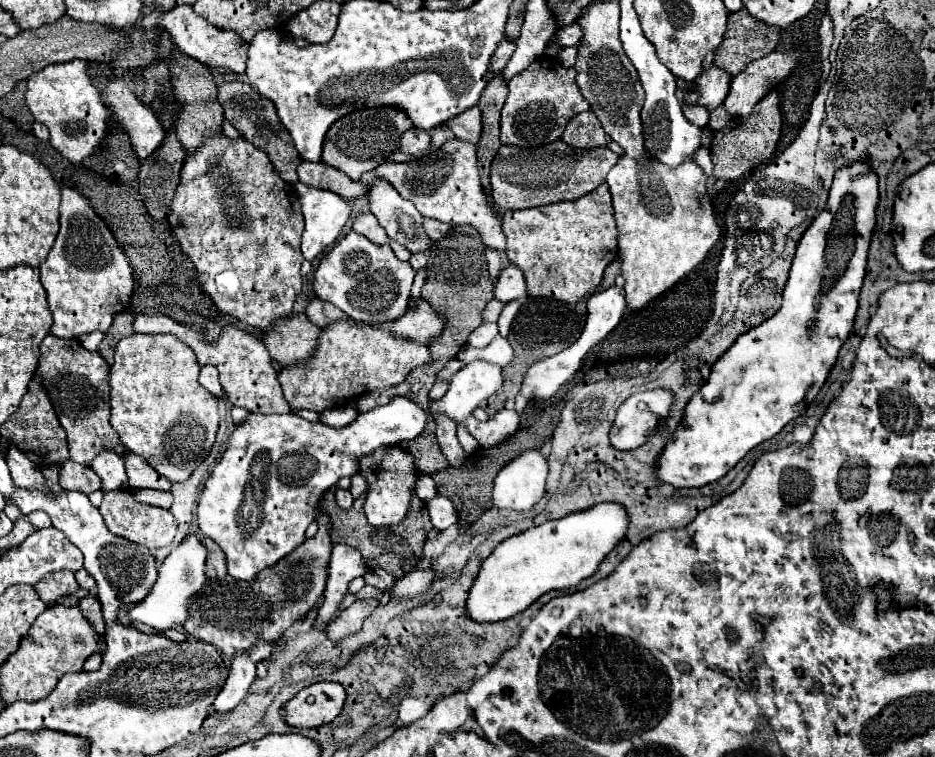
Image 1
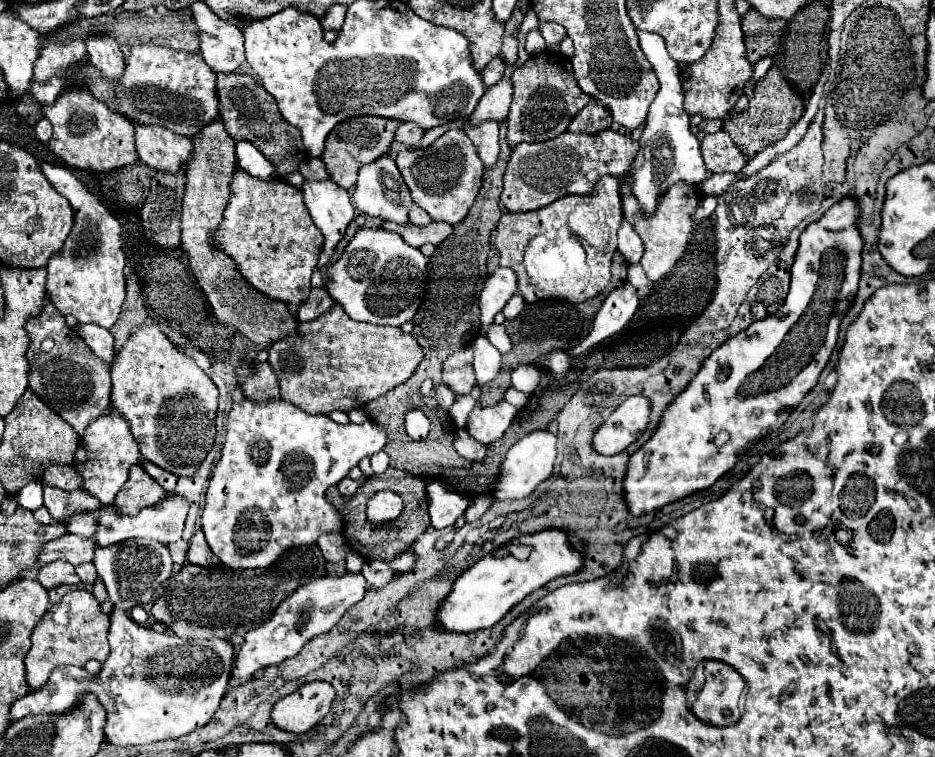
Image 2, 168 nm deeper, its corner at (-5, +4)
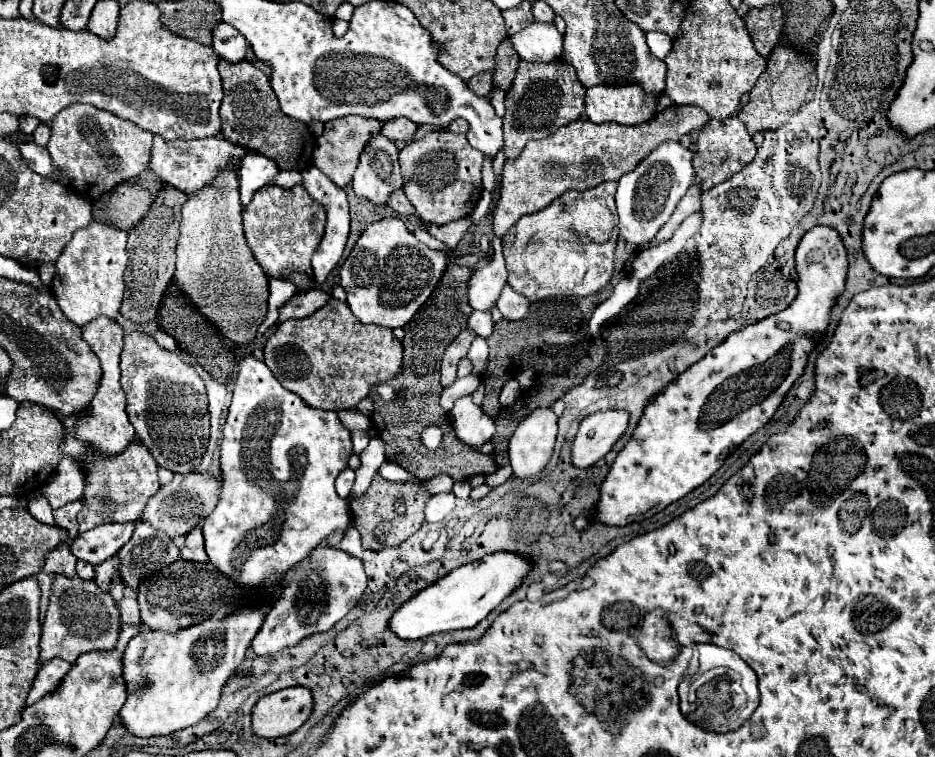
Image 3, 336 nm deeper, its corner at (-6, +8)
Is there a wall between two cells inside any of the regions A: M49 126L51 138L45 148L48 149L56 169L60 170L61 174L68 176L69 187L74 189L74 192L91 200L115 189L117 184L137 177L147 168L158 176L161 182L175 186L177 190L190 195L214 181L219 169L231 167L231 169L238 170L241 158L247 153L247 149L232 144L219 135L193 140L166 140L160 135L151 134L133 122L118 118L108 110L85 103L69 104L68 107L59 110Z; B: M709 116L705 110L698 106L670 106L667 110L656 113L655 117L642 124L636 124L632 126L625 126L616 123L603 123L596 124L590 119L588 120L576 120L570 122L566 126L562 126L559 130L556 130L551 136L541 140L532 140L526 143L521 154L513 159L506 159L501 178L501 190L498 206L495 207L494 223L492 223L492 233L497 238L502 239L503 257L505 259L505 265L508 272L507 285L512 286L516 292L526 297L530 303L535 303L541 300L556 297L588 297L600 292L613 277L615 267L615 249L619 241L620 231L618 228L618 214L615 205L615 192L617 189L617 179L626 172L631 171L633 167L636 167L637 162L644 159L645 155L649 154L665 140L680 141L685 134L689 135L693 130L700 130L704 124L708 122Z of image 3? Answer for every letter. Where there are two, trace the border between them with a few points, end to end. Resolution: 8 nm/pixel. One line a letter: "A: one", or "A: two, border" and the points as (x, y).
A: two, border (155, 135), (152, 138), (148, 167)
B: two, border (616, 180), (606, 179), (587, 189), (564, 191), (542, 209), (521, 216), (502, 238)

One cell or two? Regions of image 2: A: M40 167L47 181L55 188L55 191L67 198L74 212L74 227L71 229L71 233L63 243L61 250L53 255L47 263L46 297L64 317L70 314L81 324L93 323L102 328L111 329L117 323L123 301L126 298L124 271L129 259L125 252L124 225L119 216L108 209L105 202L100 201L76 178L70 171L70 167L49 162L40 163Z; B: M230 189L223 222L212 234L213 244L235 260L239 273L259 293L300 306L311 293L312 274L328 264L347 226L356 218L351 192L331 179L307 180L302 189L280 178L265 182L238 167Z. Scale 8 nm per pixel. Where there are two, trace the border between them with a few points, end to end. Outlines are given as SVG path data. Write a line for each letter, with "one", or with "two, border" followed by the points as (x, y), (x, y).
A: one
B: two, border (302, 189), (304, 206), (323, 237), (316, 268)

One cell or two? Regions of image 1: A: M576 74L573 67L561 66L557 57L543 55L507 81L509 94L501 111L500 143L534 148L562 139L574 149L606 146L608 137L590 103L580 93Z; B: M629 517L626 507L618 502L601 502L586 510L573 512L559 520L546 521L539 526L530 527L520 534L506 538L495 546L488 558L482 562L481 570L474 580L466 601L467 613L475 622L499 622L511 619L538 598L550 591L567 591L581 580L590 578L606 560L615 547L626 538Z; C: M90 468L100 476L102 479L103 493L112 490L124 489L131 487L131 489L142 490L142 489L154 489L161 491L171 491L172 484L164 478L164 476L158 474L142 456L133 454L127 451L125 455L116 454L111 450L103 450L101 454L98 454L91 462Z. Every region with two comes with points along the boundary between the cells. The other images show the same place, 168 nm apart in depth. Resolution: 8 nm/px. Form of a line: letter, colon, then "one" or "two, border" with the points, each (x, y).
A: two, border (590, 109), (576, 113), (567, 122), (561, 133), (562, 138)
B: one
C: two, border (123, 455), (124, 471), (127, 476), (128, 485)

